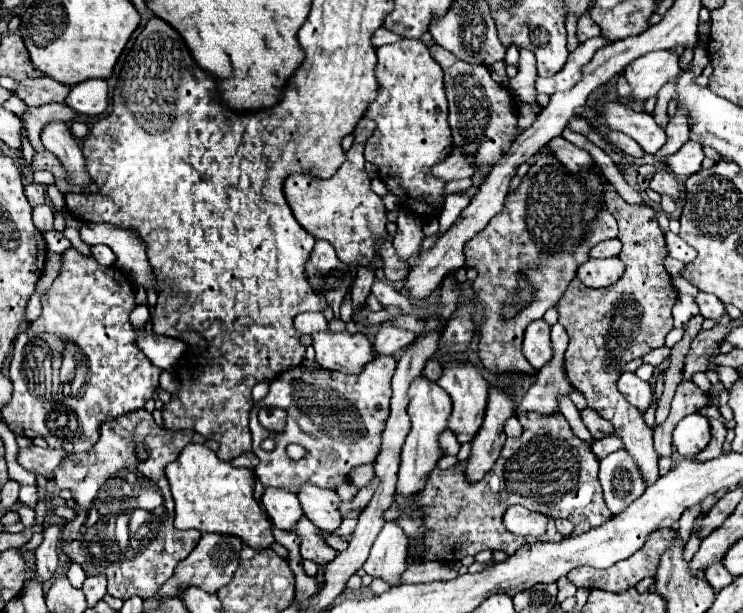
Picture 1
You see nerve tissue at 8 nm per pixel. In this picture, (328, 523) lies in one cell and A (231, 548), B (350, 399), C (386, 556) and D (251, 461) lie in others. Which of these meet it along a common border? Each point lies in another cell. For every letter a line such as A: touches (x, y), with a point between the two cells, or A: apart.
A: apart
B: touches (314, 484)
C: apart
D: apart

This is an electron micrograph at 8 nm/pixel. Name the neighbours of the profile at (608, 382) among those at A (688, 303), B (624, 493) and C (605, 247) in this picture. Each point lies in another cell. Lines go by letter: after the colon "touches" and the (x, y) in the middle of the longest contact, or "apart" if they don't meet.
A: touches (671, 311)
B: touches (636, 465)
C: touches (621, 245)

